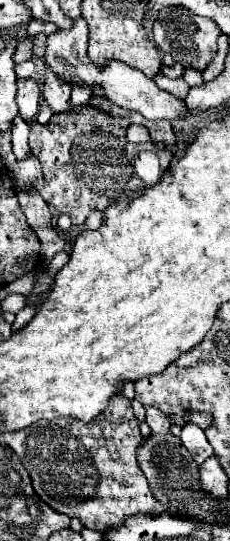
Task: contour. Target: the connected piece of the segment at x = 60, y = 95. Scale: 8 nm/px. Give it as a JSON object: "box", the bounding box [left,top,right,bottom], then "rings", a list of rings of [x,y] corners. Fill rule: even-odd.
{"box":[44,69,70,113],"rings":[[[46,69],[46,83],[44,83],[44,99],[46,103],[54,109],[54,113],[64,113],[68,111],[70,105],[70,85],[66,85],[64,81],[58,81],[58,77],[54,77],[54,73],[50,73],[50,69]]]}

